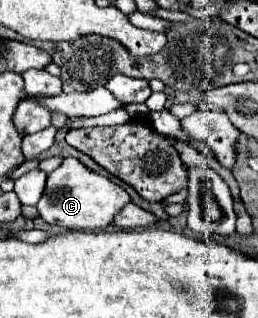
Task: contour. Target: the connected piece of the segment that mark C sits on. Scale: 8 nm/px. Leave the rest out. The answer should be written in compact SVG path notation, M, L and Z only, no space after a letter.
M66 157L64 163L48 175L44 197L38 201L38 213L46 223L60 225L74 231L102 231L114 223L116 215L128 205L132 197L114 181L84 167L78 159Z

